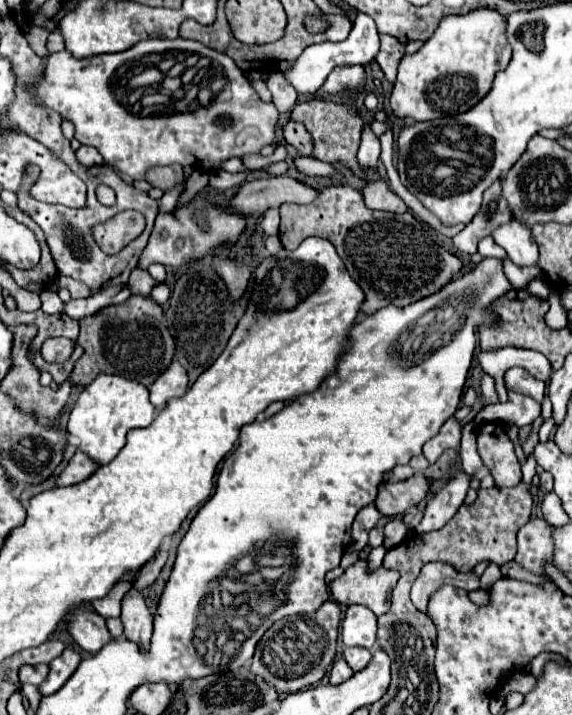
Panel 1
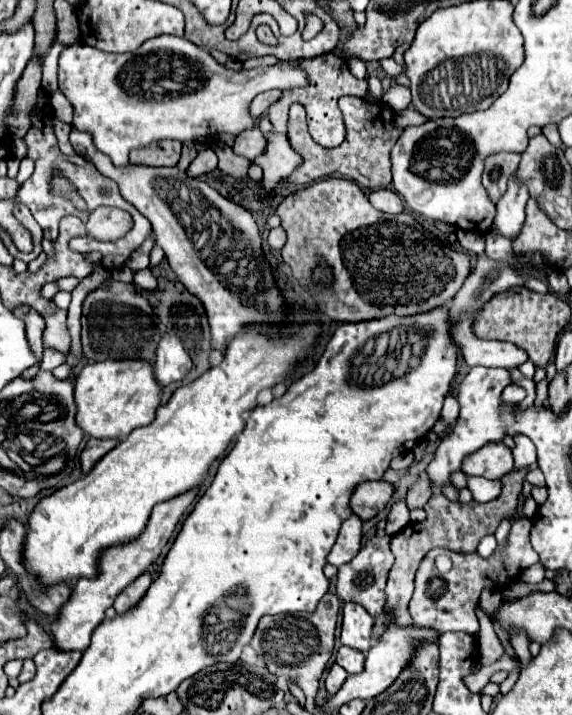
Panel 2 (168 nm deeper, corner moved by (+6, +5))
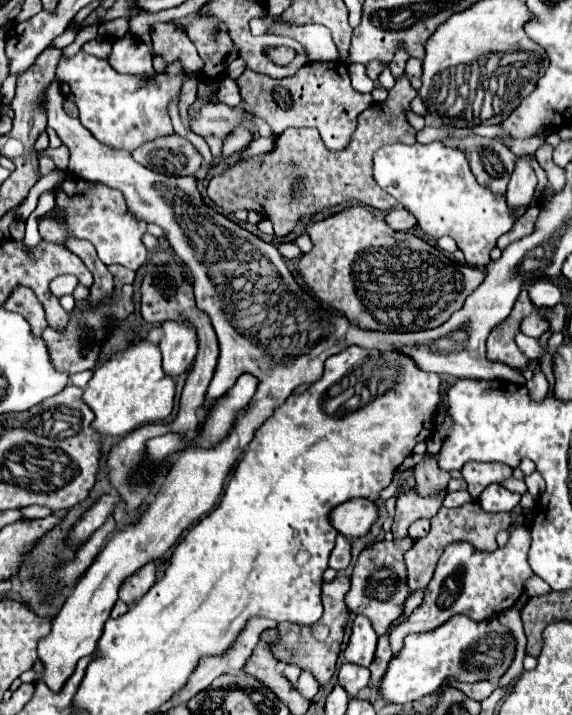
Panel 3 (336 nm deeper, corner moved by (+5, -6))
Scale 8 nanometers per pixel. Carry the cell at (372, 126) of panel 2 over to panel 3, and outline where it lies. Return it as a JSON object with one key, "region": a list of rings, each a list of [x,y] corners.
{"region":[[[403,76],[389,92],[383,104],[371,104],[361,112],[357,130],[351,142],[341,152],[329,152],[315,128],[287,128],[277,140],[275,148],[267,154],[237,160],[223,174],[213,176],[207,186],[207,196],[227,212],[239,208],[255,210],[269,218],[275,228],[275,236],[289,234],[299,218],[311,218],[319,208],[335,206],[345,200],[357,200],[359,204],[373,206],[379,210],[391,210],[397,200],[389,196],[373,180],[373,154],[387,144],[415,144],[415,130],[405,118],[409,102],[417,96],[409,80]]]}

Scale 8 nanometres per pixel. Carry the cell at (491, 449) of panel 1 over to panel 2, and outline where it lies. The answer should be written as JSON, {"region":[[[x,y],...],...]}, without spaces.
{"region":[[[492,443],[484,445],[482,449],[470,453],[462,461],[462,473],[468,477],[480,475],[486,479],[500,479],[506,473],[510,473],[514,467],[512,451],[504,443]]]}

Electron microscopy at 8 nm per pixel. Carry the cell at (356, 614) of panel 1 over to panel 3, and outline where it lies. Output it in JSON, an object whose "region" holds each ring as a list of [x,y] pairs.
{"region":[[[357,616],[353,620],[349,644],[343,652],[345,660],[359,666],[369,666],[375,654],[375,646],[377,646],[377,634],[371,628],[371,622],[365,616]]]}

